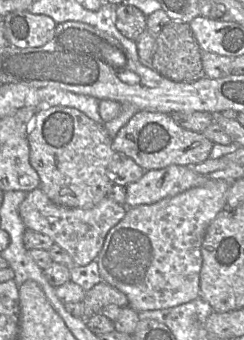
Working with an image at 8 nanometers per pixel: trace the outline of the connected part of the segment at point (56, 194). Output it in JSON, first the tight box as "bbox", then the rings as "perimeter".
{"bbox":[28,107,122,209],"perimeter":[[[40,107],[29,129],[28,143],[29,160],[39,175],[39,187],[52,202],[68,208],[88,209],[107,198],[115,184],[111,177],[112,171],[116,169],[122,156],[112,148],[112,139],[103,124],[72,107]]]}

